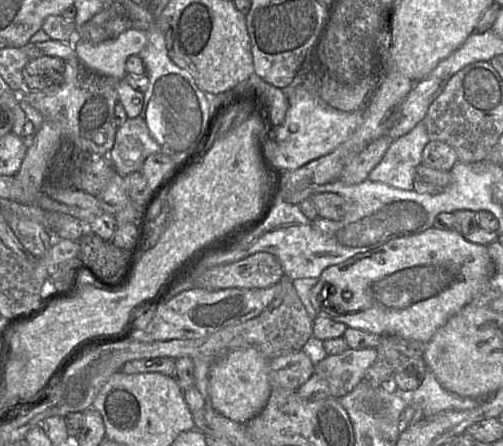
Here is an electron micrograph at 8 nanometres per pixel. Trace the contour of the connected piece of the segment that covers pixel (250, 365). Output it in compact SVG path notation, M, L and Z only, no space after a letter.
M254 347L228 352L209 368L208 393L211 405L222 416L239 423L247 423L266 406L271 393L269 361Z

